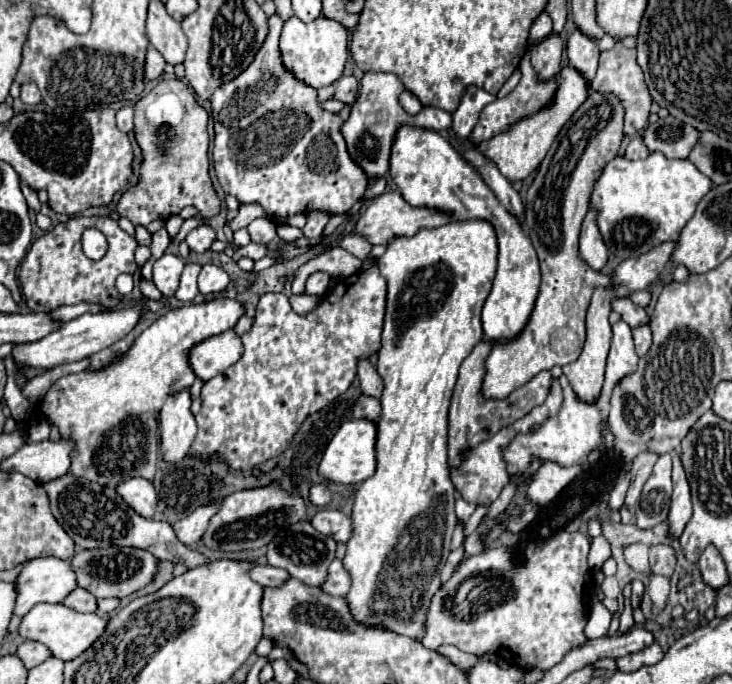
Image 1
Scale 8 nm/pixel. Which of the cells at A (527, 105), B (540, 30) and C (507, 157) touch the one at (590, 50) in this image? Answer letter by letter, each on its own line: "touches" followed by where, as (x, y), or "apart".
A: apart
B: apart
C: touches (580, 72)

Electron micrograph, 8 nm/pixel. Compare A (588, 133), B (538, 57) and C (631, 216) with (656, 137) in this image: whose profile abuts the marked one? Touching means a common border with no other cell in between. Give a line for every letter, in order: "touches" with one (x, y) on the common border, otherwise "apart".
A: apart
B: apart
C: touches (668, 157)

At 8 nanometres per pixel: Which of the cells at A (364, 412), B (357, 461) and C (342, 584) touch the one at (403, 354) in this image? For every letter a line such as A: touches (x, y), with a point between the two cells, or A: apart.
A: touches (380, 410)
B: touches (375, 456)
C: touches (347, 576)

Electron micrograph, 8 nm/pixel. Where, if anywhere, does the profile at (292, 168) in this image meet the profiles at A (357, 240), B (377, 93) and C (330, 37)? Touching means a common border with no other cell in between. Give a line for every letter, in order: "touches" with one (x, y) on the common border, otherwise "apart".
A: apart
B: touches (350, 154)
C: touches (286, 69)

